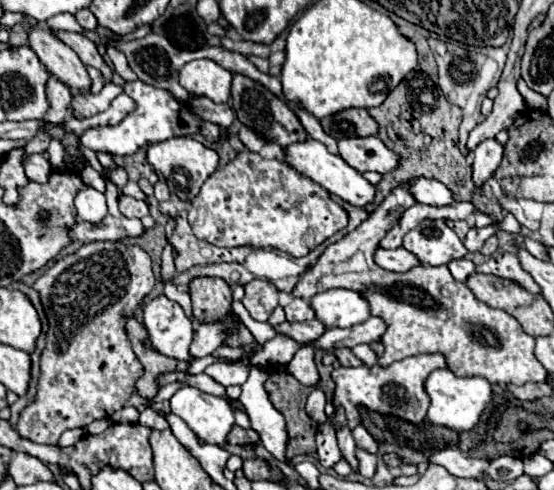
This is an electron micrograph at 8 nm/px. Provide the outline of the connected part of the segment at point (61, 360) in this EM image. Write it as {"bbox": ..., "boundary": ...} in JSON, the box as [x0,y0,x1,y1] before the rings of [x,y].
{"bbox":[17,241,155,445],"boundary":[[[95,241],[79,247],[75,253],[65,255],[63,259],[57,259],[37,277],[33,287],[41,295],[51,329],[47,333],[47,347],[41,355],[37,399],[21,411],[17,431],[21,437],[27,437],[35,443],[57,445],[63,431],[75,427],[83,429],[95,419],[103,419],[103,413],[111,417],[135,393],[135,381],[143,375],[143,365],[133,353],[125,323],[135,315],[135,309],[155,287],[155,275],[151,269],[151,259],[141,247]]]}

